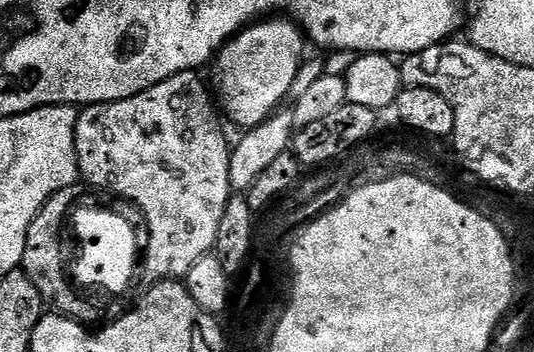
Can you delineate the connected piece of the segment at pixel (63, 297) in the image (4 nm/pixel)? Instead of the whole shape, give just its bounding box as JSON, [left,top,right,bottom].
[21,185,98,324]

